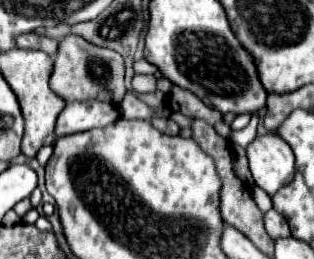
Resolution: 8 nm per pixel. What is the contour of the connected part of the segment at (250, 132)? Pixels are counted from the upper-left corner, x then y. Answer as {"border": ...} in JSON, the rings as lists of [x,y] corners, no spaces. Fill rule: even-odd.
{"border":[[[256,111],[251,115],[249,125],[247,125],[245,129],[241,129],[241,131],[233,131],[233,135],[231,135],[231,143],[241,145],[241,147],[247,147],[247,145],[249,145],[257,135],[258,123],[259,111]]]}

